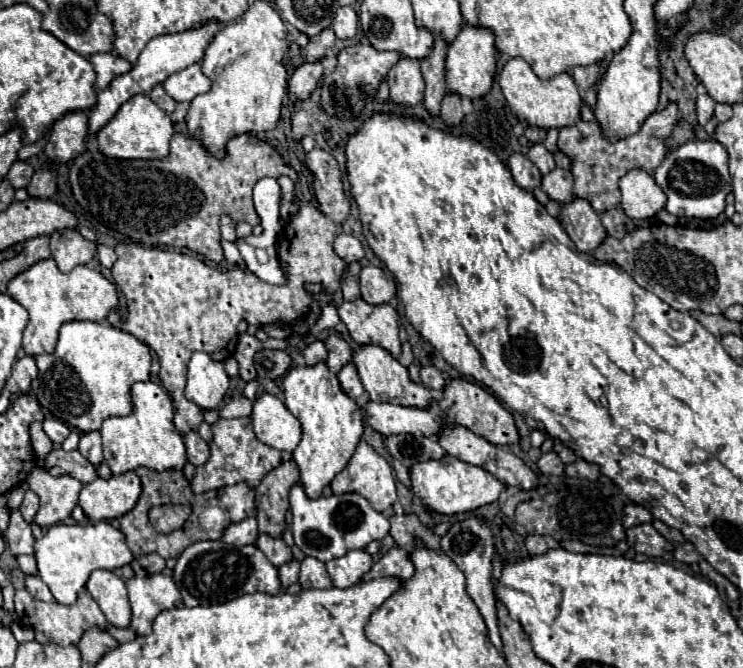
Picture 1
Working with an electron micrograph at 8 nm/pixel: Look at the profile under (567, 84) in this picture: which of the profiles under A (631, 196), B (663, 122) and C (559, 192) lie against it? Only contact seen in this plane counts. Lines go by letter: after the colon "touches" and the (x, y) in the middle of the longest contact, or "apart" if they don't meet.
A: apart
B: touches (570, 125)
C: apart

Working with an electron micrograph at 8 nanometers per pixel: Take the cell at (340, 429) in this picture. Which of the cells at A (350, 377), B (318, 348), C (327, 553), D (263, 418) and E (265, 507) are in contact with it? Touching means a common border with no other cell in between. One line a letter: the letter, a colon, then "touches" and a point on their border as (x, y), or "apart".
A: touches (342, 388)
B: touches (316, 362)
C: touches (307, 492)
D: touches (298, 422)
E: touches (298, 467)

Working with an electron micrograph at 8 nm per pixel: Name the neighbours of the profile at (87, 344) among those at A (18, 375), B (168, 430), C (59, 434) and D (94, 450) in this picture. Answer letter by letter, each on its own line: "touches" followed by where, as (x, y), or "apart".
A: touches (36, 365)
B: touches (130, 402)
C: touches (61, 421)
D: touches (90, 431)

